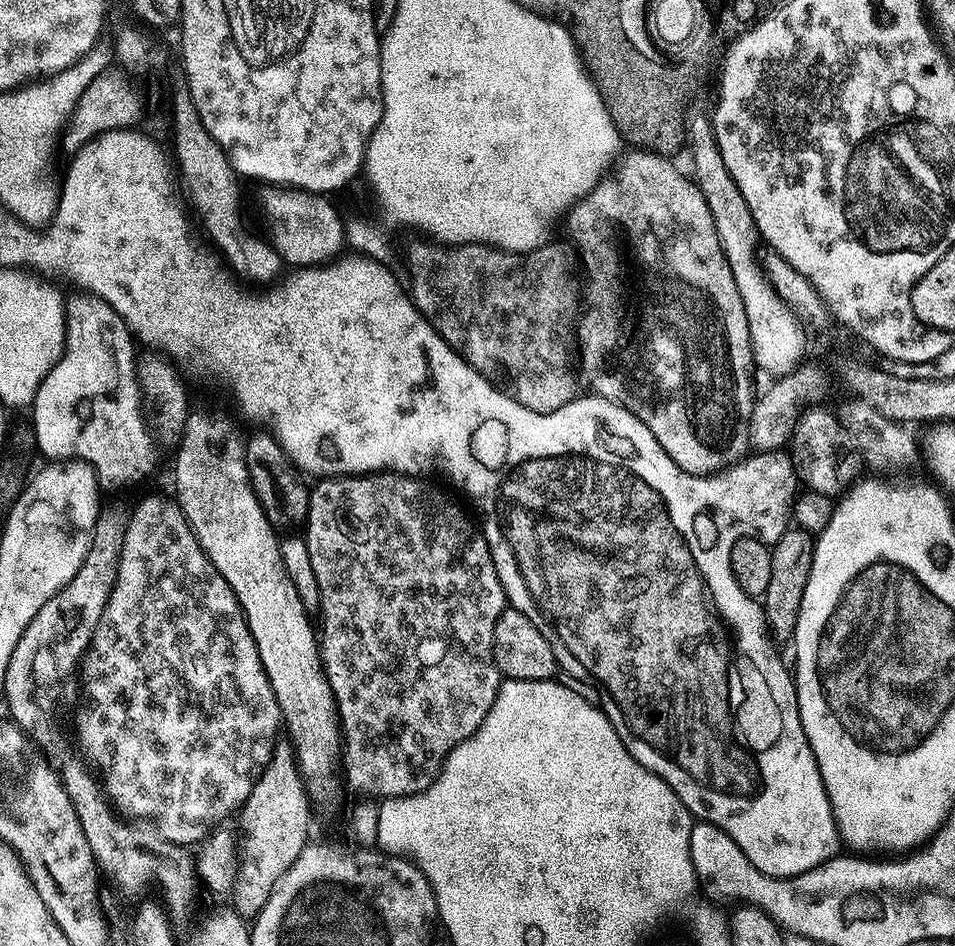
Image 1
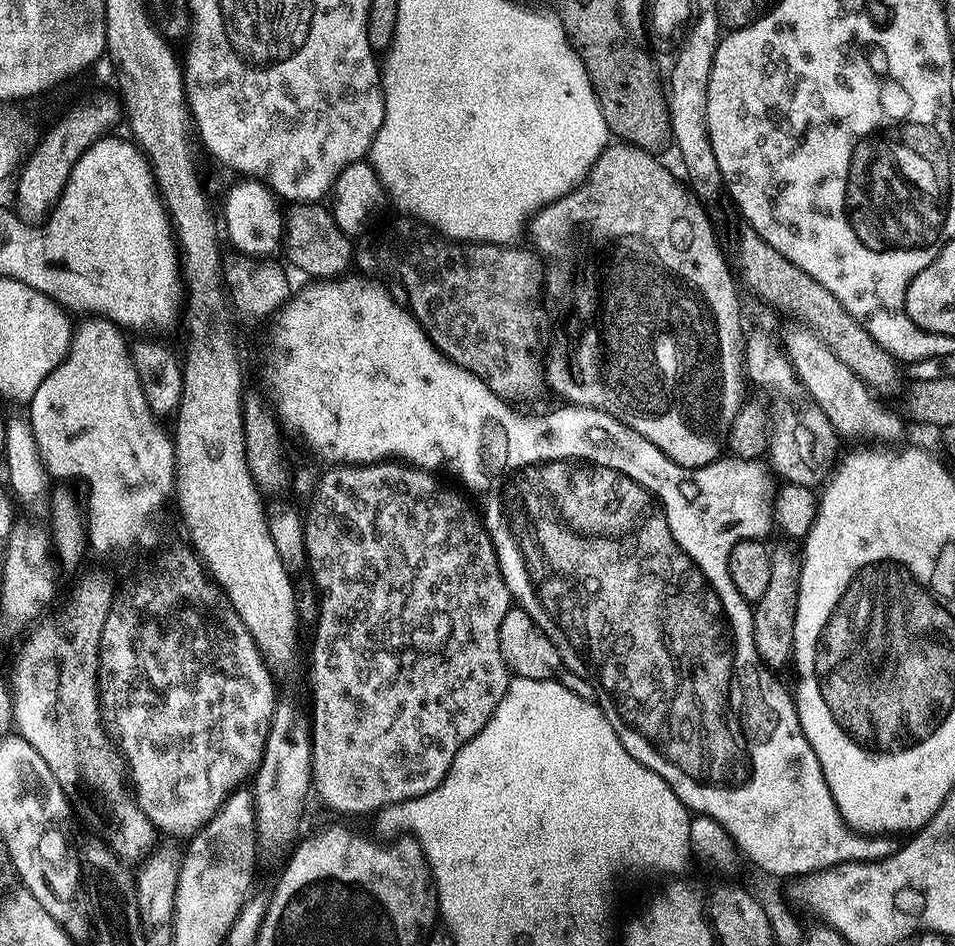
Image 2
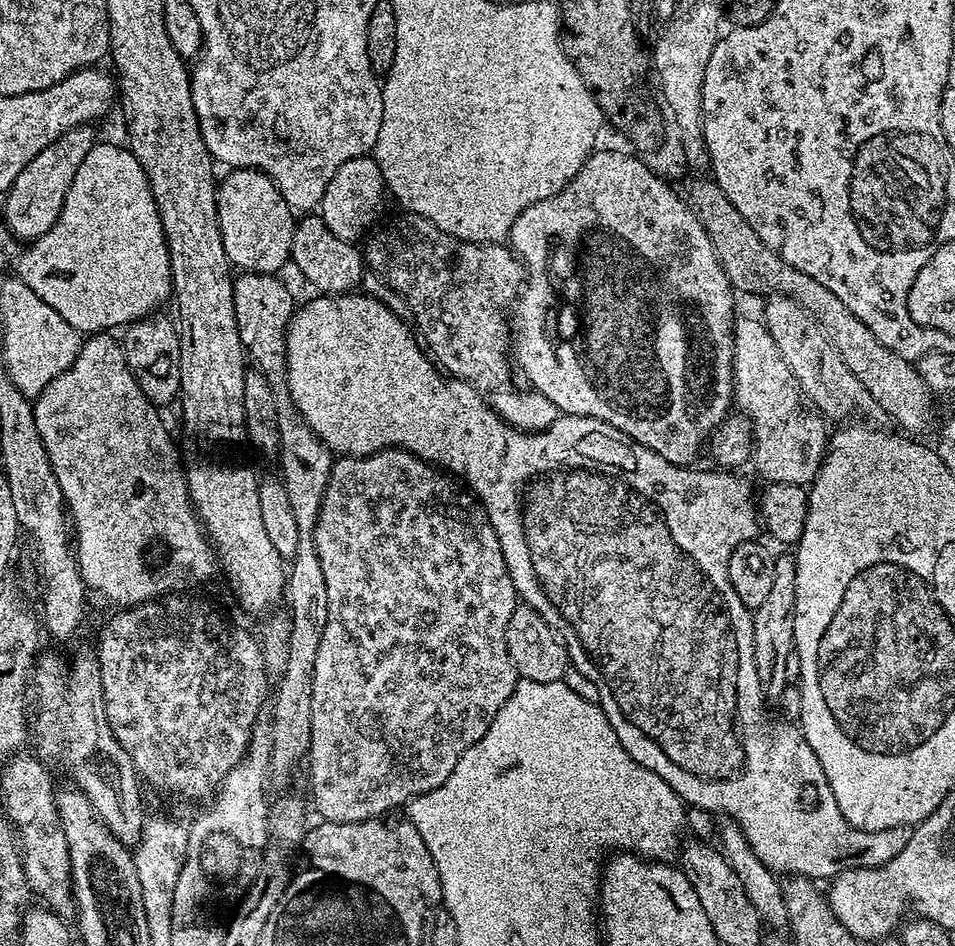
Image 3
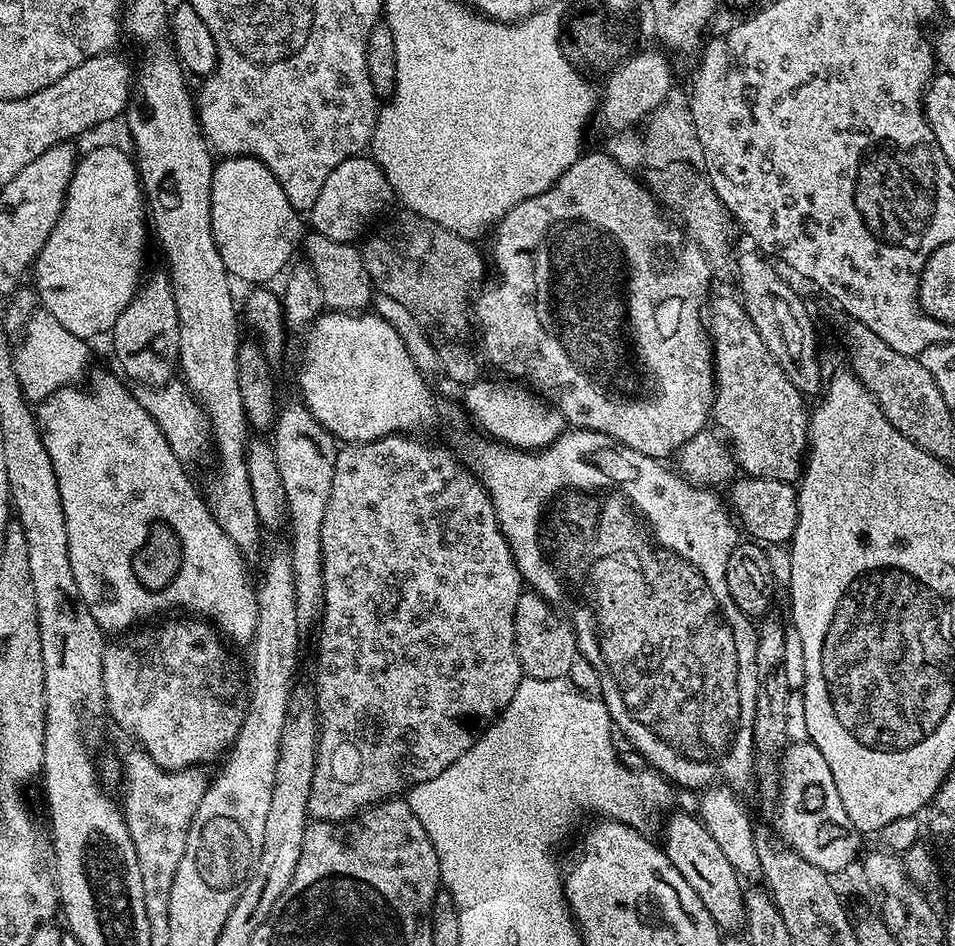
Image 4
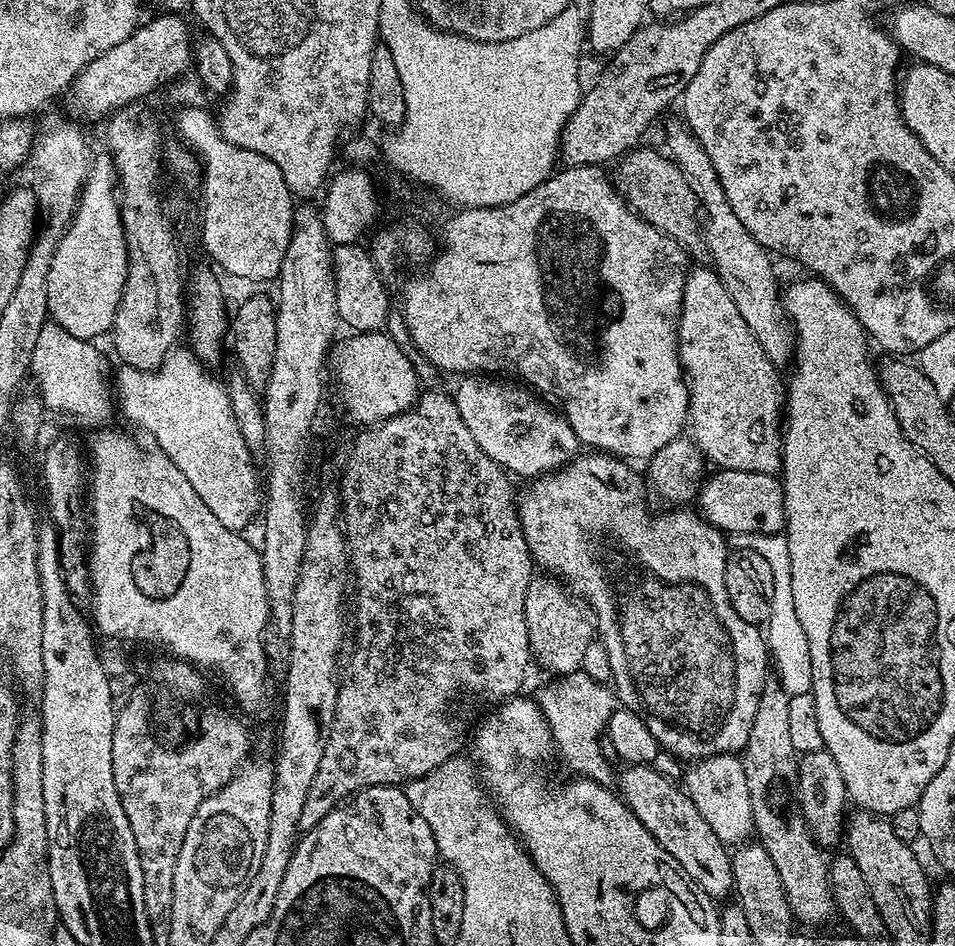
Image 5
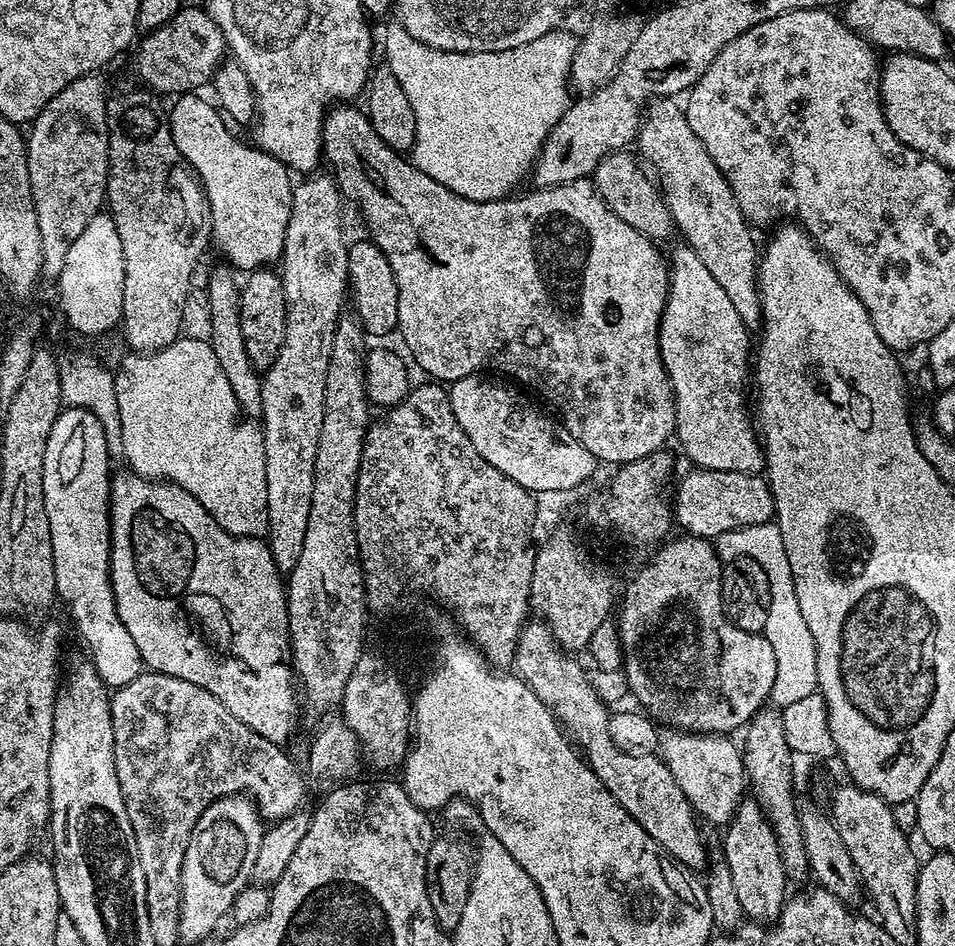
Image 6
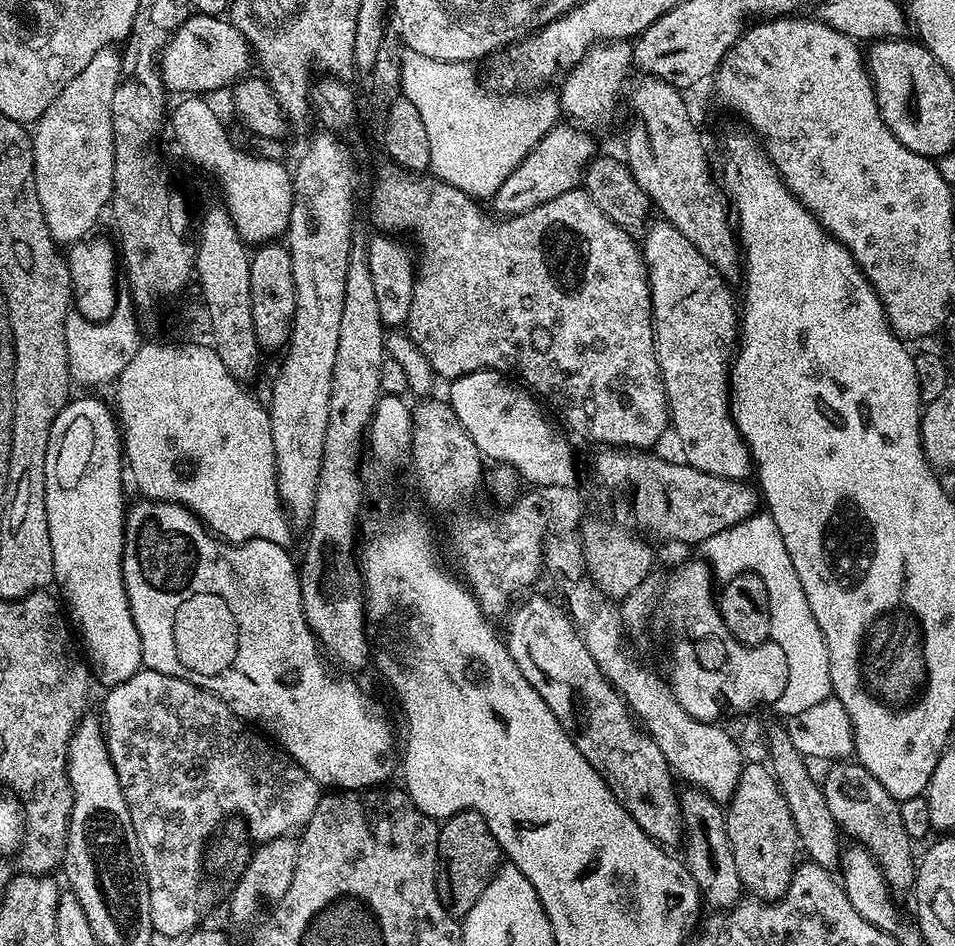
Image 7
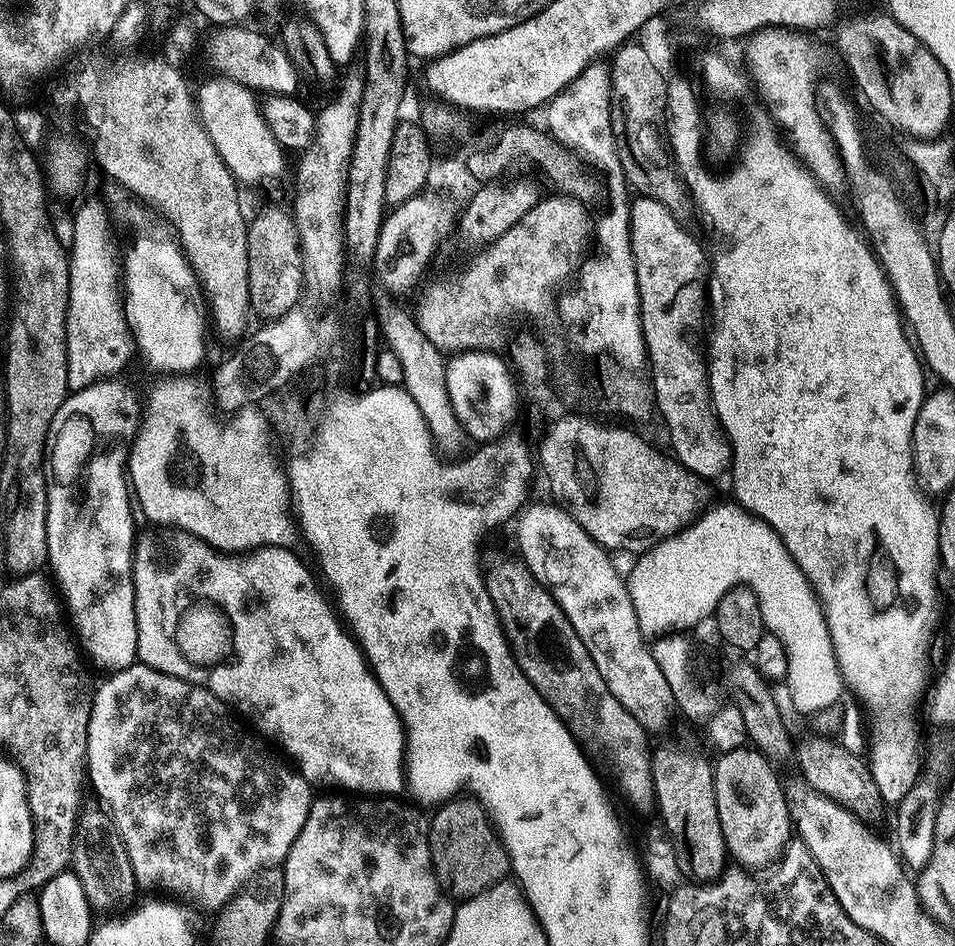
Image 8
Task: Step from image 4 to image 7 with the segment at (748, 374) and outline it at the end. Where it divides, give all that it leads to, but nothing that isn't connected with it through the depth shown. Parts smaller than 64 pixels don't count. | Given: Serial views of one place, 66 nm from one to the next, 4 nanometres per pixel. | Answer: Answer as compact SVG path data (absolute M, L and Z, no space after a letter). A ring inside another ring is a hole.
M656 218L656 221L654 220L647 225L647 228L649 228L648 233L644 236L644 240L642 239L642 251L644 253L644 263L648 265L648 285L650 286L650 294L652 295L652 337L654 338L654 350L658 358L660 373L664 379L671 431L673 433L676 431L676 440L680 443L681 450L684 451L684 456L682 456L683 463L690 465L692 468L702 470L706 474L714 474L715 476L730 478L731 480L748 480L754 472L752 454L748 451L746 442L740 436L738 426L732 421L732 409L730 407L730 365L732 363L734 349L738 344L737 301L736 304L732 301L732 292L728 289L731 288L729 281L721 276L719 270L711 262L706 258L702 258L702 254L698 254L694 242L689 242L669 220L663 218Z

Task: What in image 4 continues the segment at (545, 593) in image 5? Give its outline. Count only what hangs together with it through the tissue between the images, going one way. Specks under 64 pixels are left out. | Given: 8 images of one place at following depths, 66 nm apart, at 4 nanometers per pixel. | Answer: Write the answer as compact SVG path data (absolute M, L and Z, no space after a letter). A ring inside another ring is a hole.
M531 590L521 591L514 610L514 638L516 653L525 677L534 680L563 680L571 663L578 657L576 633L571 624L548 601Z

